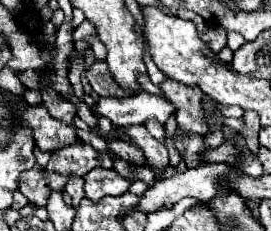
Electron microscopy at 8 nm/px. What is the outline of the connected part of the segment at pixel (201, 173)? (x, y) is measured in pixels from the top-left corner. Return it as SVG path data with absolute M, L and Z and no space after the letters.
M203 163L185 169L183 173L175 173L169 179L155 179L139 197L137 209L151 213L163 205L173 205L183 197L195 197L209 203L211 197L215 197L215 191L219 191L217 177L225 177L227 169L227 163Z

